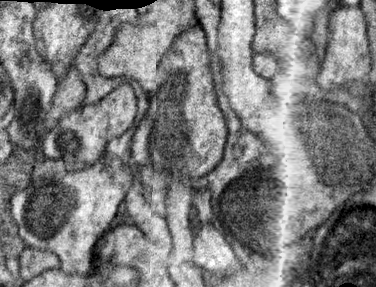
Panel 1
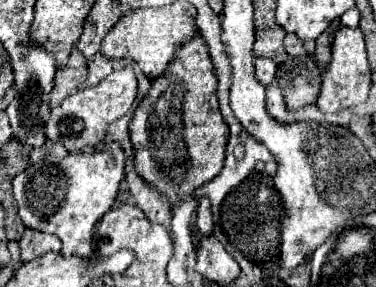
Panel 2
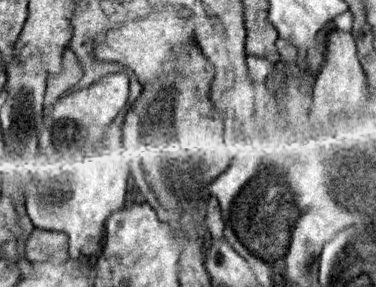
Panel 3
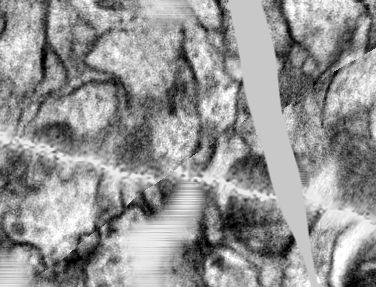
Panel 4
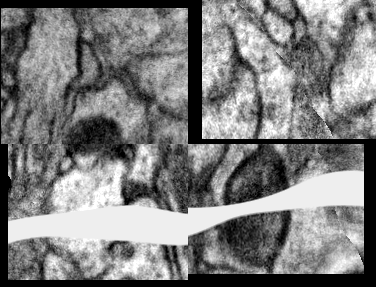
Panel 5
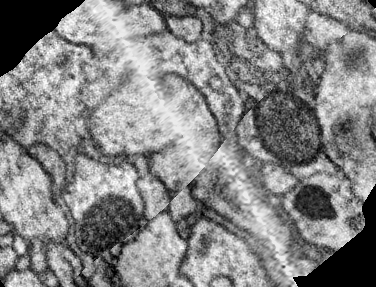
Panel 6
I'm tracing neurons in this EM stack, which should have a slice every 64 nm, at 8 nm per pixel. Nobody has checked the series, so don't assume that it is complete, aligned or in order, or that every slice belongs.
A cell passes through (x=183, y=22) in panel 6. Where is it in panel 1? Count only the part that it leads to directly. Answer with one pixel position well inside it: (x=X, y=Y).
(x=266, y=65)

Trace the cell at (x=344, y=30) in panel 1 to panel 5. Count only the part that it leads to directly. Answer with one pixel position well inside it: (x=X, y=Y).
(x=360, y=78)

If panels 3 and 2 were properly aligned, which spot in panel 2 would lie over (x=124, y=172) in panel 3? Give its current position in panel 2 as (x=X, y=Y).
(x=117, y=177)

